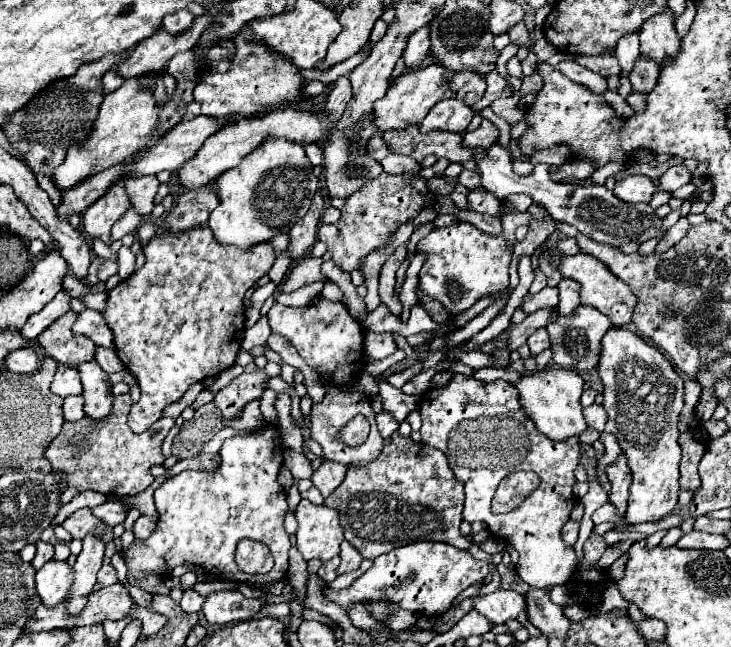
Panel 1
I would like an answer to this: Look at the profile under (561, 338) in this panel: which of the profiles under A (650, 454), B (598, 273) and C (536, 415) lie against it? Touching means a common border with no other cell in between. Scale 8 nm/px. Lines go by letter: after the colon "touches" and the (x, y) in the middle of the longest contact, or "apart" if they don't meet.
A: touches (600, 346)
B: touches (599, 312)
C: touches (570, 369)

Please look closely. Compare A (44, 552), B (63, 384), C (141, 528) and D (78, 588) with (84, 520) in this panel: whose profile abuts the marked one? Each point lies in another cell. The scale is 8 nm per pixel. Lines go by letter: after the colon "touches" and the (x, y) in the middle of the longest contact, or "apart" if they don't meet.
A: apart
B: apart
C: apart
D: touches (95, 533)

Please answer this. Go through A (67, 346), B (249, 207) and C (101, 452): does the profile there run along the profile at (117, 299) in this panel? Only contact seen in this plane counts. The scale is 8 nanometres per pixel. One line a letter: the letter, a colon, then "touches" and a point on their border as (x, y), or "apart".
A: apart
B: touches (232, 244)
C: touches (129, 425)

